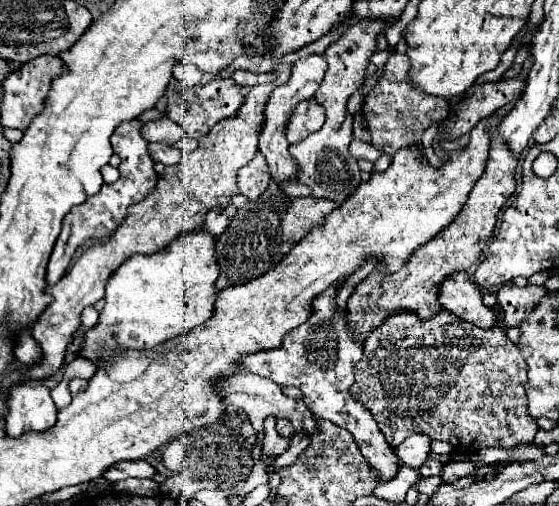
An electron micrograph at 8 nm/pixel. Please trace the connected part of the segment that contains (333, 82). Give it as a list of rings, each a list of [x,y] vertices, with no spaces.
[[[359,20],[355,24],[349,24],[349,28],[339,36],[339,40],[335,40],[325,52],[329,70],[315,96],[317,104],[321,104],[325,108],[325,124],[321,130],[309,134],[305,140],[289,146],[291,156],[301,166],[297,180],[301,184],[307,184],[315,198],[343,202],[361,184],[361,170],[357,166],[357,160],[349,154],[349,144],[353,140],[353,128],[351,128],[353,114],[347,112],[347,102],[357,92],[361,82],[365,80],[365,72],[371,62],[371,54],[377,52],[379,34],[383,34],[385,26],[389,26],[393,22],[395,20],[369,20],[369,22]]]

